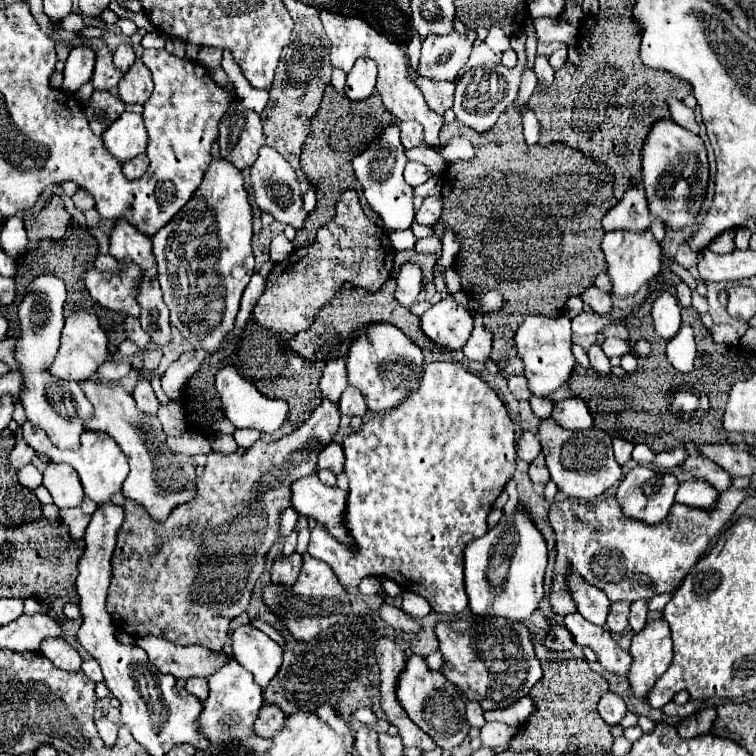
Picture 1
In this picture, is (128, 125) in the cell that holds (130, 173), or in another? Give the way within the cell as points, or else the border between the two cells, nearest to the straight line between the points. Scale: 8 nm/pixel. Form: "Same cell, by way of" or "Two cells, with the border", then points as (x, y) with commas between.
Two cells, with the border (122, 163), (127, 162), (128, 160), (131, 160), (132, 158), (139, 156), (140, 154), (146, 153)

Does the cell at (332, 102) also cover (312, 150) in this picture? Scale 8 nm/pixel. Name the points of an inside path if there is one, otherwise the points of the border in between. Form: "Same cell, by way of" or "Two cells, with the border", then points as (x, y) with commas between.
Same cell, by way of (323, 139)

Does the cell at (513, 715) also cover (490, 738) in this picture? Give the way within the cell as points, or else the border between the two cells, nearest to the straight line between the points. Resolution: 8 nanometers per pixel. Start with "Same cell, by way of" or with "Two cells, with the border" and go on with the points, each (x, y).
Two cells, with the border (487, 722), (500, 722), (501, 724), (506, 724), (507, 726), (519, 727)

